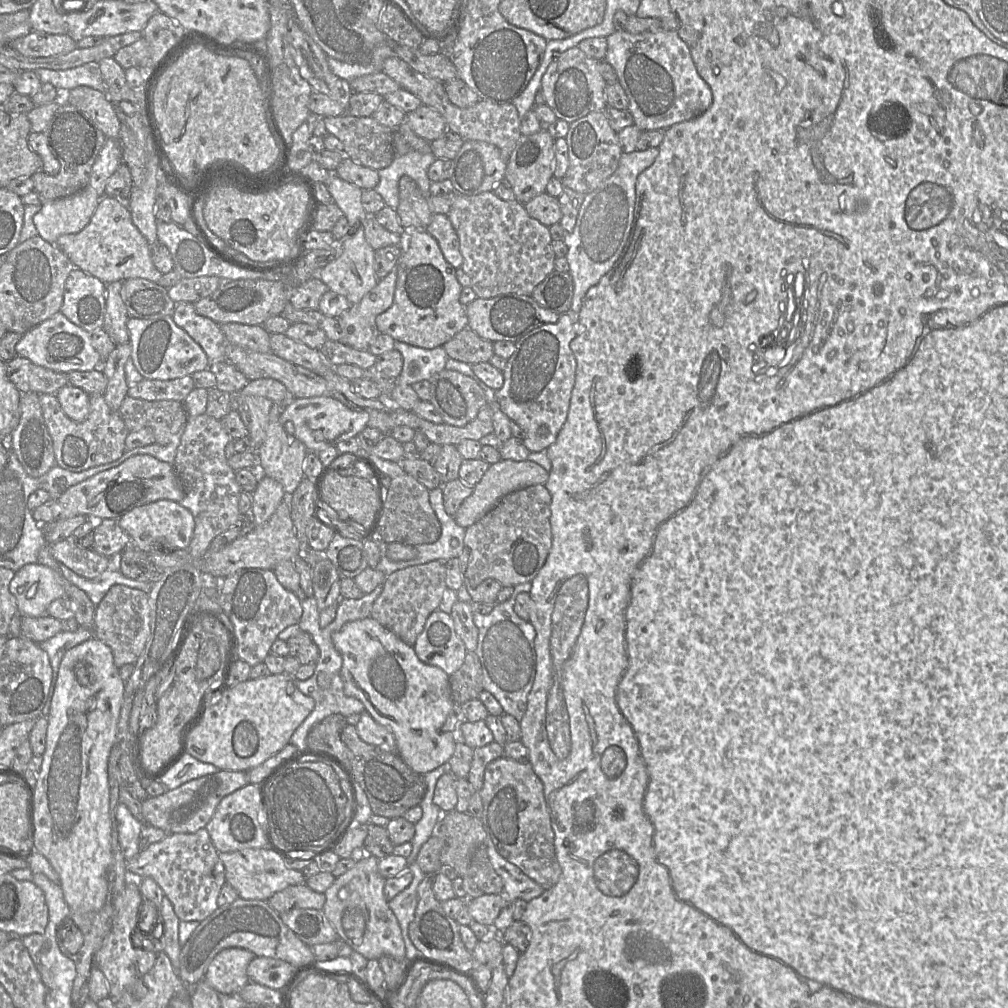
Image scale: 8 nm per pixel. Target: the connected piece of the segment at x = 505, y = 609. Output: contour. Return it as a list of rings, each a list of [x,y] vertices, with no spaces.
[[[514,595],[505,602],[496,603],[492,611],[487,615],[474,614],[474,624],[478,628],[478,644],[475,653],[479,658],[483,674],[483,689],[490,692],[500,703],[504,713],[515,717],[519,722],[527,709],[527,700],[532,688],[536,667],[537,655],[535,651],[535,627],[530,621],[523,620],[514,611],[514,604],[517,595]]]

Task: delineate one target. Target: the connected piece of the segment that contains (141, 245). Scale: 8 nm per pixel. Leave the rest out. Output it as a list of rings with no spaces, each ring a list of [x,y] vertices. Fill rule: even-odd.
[[[103,196],[88,225],[76,234],[61,235],[55,244],[76,268],[98,278],[103,283],[133,278],[157,283],[161,277],[152,262],[152,247],[132,222],[125,201]]]

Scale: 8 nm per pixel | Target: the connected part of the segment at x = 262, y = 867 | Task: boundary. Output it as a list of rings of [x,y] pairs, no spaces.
[[[267,847],[219,852],[219,859],[224,865],[226,884],[231,885],[243,899],[267,901],[288,886],[305,884],[306,878],[301,871],[288,868],[283,857]]]

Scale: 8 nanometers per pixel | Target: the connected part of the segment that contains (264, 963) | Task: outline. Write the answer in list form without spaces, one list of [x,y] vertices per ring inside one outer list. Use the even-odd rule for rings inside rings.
[[[255,957],[247,967],[250,982],[284,990],[293,978],[296,968],[288,962],[268,957]]]

